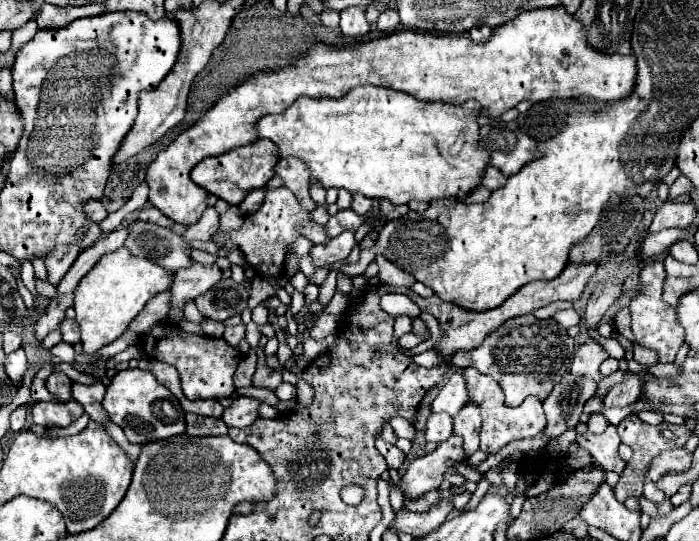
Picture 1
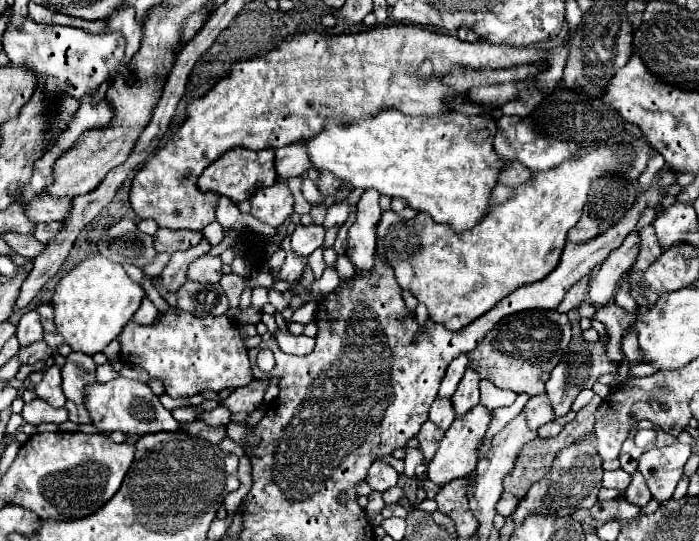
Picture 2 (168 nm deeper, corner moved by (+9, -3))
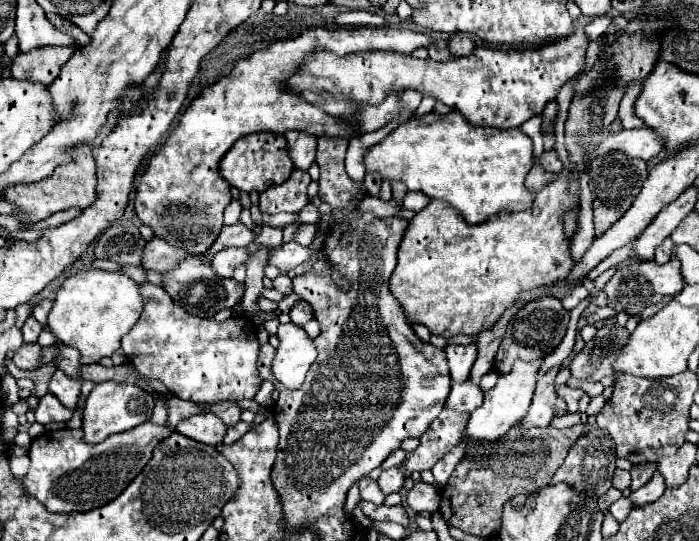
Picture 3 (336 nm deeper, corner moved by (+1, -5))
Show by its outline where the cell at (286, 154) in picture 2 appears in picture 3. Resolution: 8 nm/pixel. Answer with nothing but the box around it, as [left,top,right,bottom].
[285,132,317,170]

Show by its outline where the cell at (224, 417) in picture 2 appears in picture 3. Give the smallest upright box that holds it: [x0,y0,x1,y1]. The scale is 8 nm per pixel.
[177,412,227,446]

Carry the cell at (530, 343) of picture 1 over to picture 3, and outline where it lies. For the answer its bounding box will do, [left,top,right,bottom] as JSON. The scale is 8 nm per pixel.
[495,296,569,376]

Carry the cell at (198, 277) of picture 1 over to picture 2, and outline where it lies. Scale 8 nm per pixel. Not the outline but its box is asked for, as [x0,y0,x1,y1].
[187,254,223,282]

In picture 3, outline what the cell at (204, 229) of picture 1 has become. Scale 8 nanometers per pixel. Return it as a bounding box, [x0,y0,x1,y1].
[141,236,189,274]

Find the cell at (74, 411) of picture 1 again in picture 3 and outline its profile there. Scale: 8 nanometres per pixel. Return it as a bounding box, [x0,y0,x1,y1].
[35,394,73,424]

